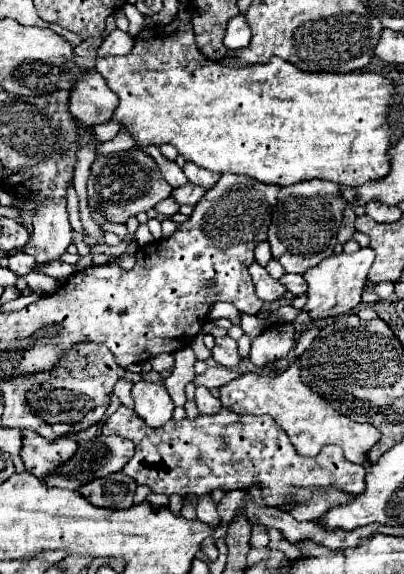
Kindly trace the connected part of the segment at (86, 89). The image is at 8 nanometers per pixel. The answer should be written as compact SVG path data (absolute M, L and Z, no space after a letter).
M91 70L83 74L71 90L69 112L79 124L93 128L97 124L111 122L117 104L117 94L107 86L99 72Z

